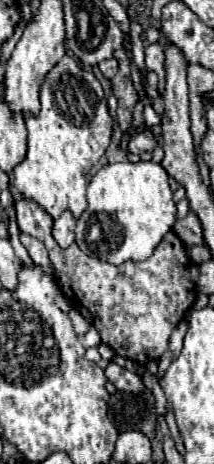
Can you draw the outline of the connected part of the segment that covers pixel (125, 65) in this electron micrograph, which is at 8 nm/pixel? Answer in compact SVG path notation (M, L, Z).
M115 51L113 57L119 61L119 73L113 77L113 93L119 101L117 105L117 123L121 127L121 131L129 131L133 127L133 111L135 105L139 101L139 95L133 87L131 81L131 63L129 57L125 55L125 51Z

